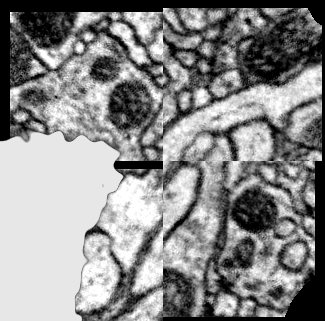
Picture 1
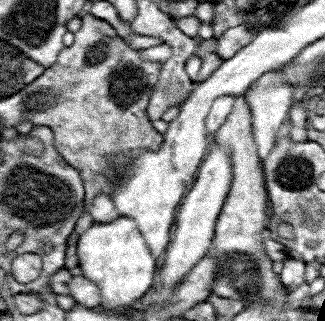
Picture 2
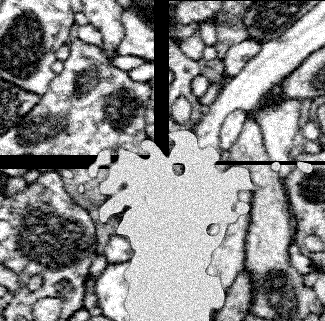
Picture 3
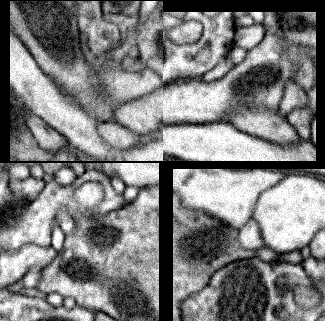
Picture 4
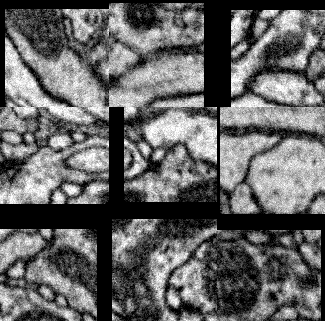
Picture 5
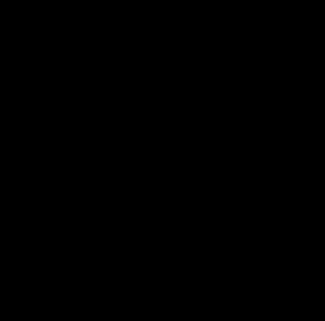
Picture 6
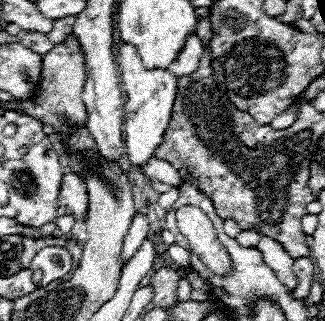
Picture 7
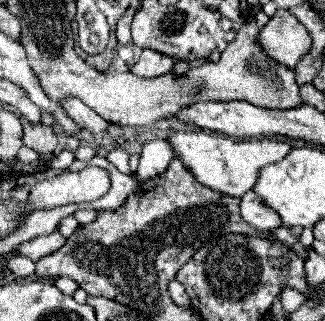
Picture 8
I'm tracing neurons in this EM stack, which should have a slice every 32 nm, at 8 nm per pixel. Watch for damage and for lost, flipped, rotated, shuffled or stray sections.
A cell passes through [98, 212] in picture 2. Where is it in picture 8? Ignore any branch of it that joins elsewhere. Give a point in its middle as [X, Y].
[252, 210]

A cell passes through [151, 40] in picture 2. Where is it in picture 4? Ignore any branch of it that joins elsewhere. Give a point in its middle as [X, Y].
[58, 237]

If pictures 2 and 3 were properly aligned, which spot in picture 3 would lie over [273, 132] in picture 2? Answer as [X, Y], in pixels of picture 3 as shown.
[286, 144]

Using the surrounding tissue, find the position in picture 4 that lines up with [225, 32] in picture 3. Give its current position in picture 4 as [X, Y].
[26, 154]

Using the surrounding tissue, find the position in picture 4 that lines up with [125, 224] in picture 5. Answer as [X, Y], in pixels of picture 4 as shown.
[114, 241]

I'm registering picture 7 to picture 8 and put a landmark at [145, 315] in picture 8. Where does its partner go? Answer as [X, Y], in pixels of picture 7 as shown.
[312, 144]

